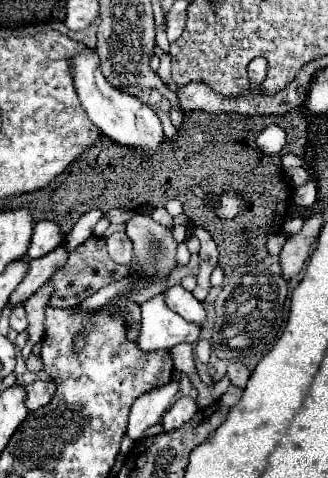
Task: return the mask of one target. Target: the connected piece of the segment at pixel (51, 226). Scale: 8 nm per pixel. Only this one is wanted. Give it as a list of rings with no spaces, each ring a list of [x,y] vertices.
[[[41,220],[33,228],[33,240],[27,250],[29,258],[41,258],[49,252],[53,252],[57,246],[61,246],[63,234],[59,232],[59,226],[51,220]]]

